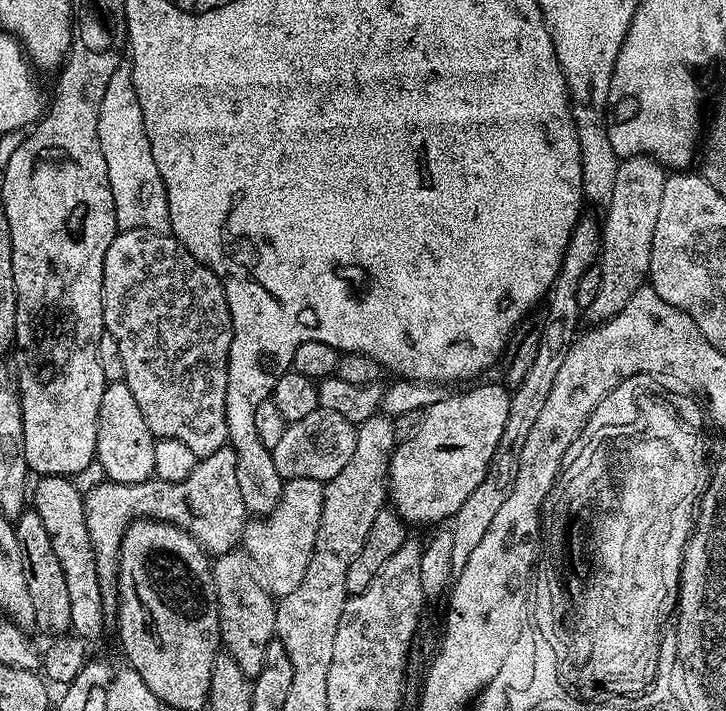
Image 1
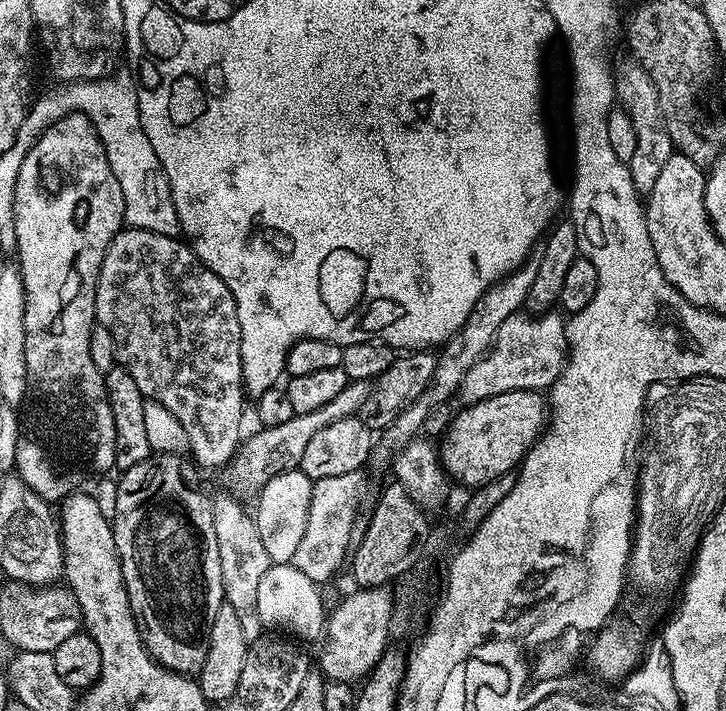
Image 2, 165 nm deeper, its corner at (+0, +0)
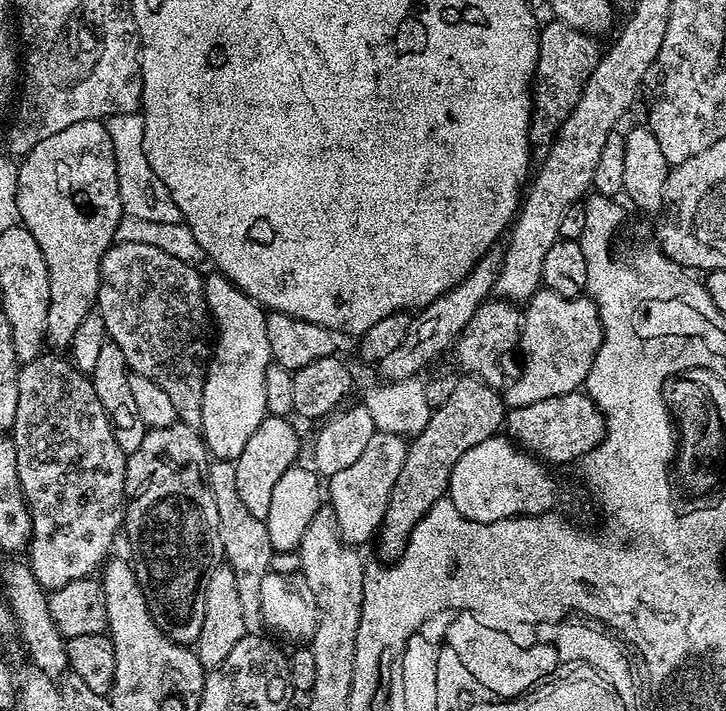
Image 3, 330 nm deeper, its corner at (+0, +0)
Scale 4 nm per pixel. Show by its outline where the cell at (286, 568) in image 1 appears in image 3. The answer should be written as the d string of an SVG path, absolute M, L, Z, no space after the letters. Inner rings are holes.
M376 431L366 450L362 450L362 454L348 469L327 477L326 500L345 544L361 546L380 531L380 523L390 502L390 490L394 490L402 462L406 462L408 445L409 441L405 437Z

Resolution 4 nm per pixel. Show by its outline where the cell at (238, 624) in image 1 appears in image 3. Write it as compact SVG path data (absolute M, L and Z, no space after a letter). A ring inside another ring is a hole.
M231 460L211 461L214 470L208 470L208 485L214 494L214 506L218 506L218 534L222 538L224 560L234 570L238 581L238 595L242 605L242 618L246 621L246 633L256 634L265 627L262 618L262 580L270 571L273 556L270 534L263 520L259 520L246 510L237 491L235 463Z

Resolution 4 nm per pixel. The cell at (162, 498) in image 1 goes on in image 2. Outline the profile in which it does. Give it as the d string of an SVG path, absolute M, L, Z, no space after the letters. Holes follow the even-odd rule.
M354 380L349 382L331 402L318 410L310 410L310 414L296 414L285 422L283 426L261 427L252 437L241 443L238 451L227 465L228 472L227 491L237 498L244 498L247 492L259 493L260 487L270 478L280 472L290 472L299 469L302 453L310 443L310 438L322 430L322 426L330 426L330 422L338 422L347 416L356 416L361 411L363 402L370 391L367 380Z

